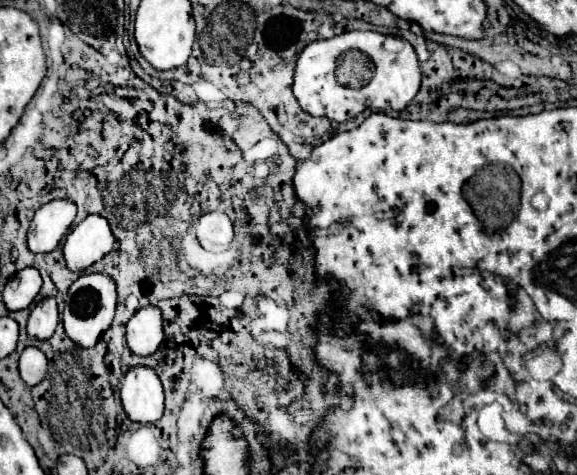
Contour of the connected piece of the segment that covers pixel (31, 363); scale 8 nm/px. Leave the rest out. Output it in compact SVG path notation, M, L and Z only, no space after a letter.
M27 346L19 358L19 374L27 386L39 384L47 374L47 358L39 348Z

